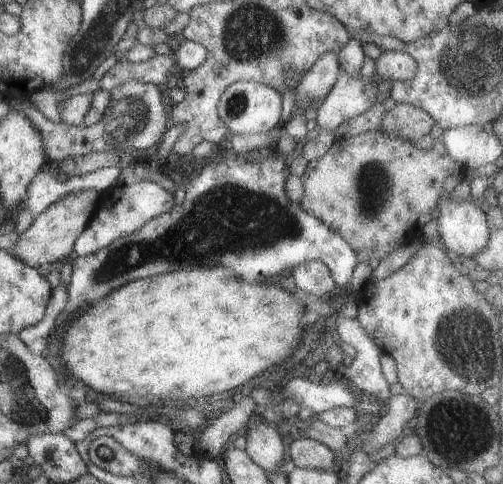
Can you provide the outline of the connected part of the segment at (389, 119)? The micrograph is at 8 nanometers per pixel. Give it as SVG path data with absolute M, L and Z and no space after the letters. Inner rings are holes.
M398 101L389 112L383 114L379 129L403 140L416 140L429 134L433 124L435 122L429 114Z

